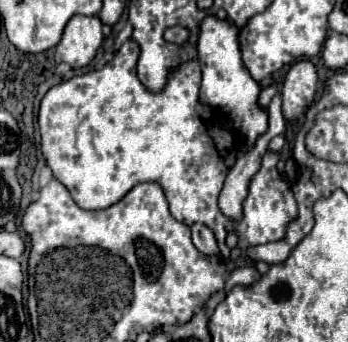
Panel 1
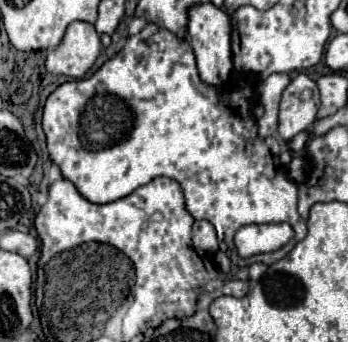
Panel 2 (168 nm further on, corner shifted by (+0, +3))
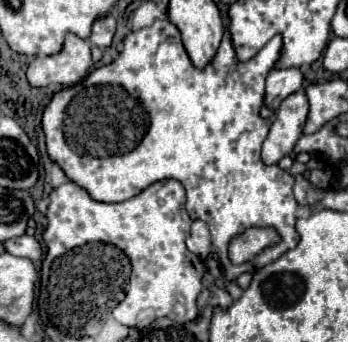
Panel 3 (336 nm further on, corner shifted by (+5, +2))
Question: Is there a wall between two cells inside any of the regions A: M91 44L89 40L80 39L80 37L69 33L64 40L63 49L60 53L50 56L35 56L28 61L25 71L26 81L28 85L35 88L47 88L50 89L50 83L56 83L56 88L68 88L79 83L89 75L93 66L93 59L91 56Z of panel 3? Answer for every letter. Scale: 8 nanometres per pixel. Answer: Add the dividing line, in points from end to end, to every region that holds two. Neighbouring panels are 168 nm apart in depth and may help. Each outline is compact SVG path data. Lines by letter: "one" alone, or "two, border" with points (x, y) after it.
A: one

